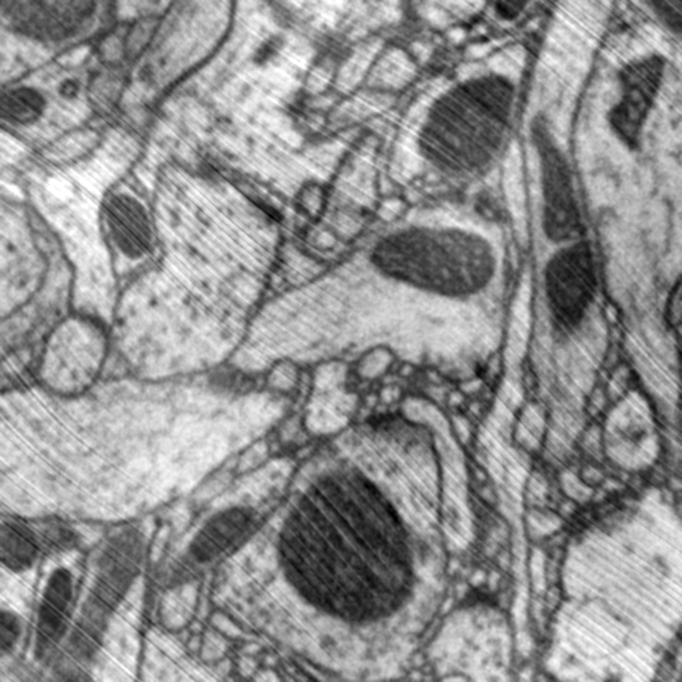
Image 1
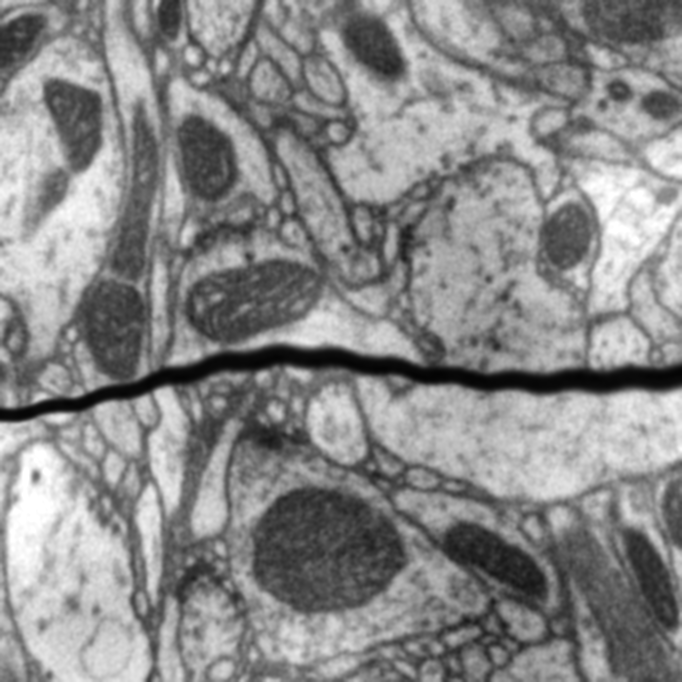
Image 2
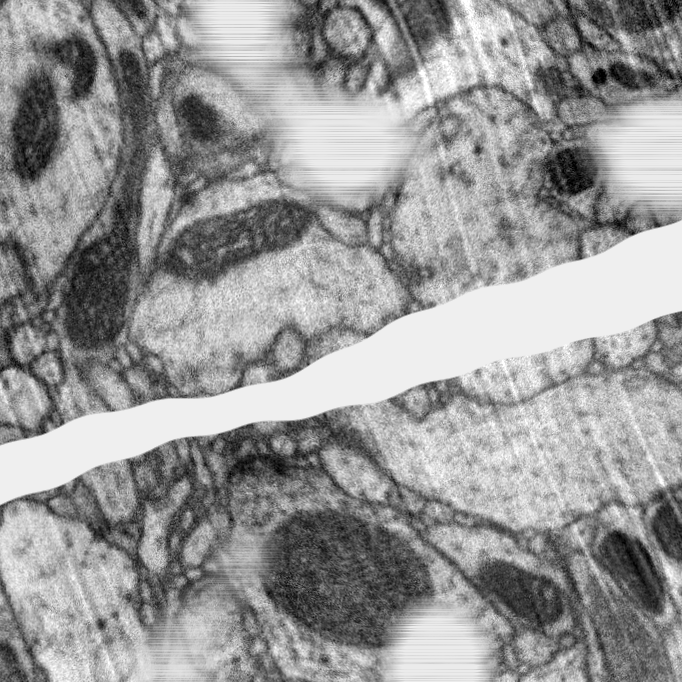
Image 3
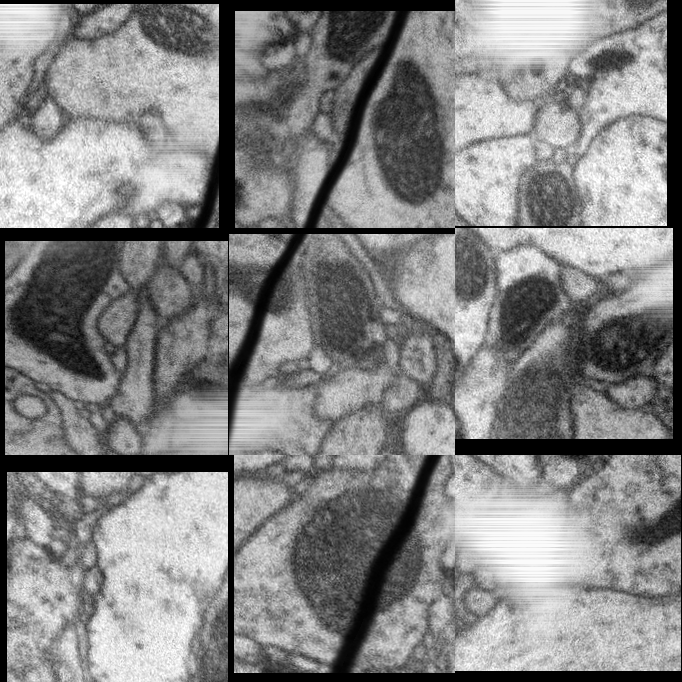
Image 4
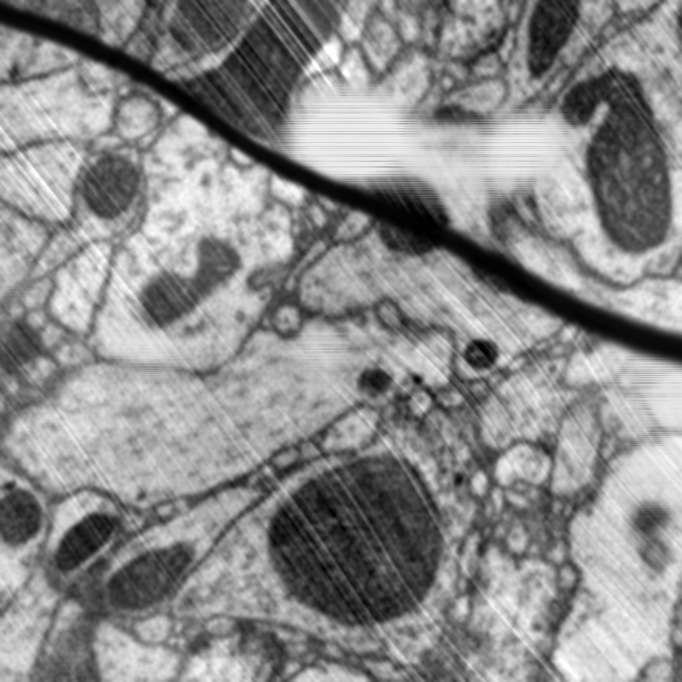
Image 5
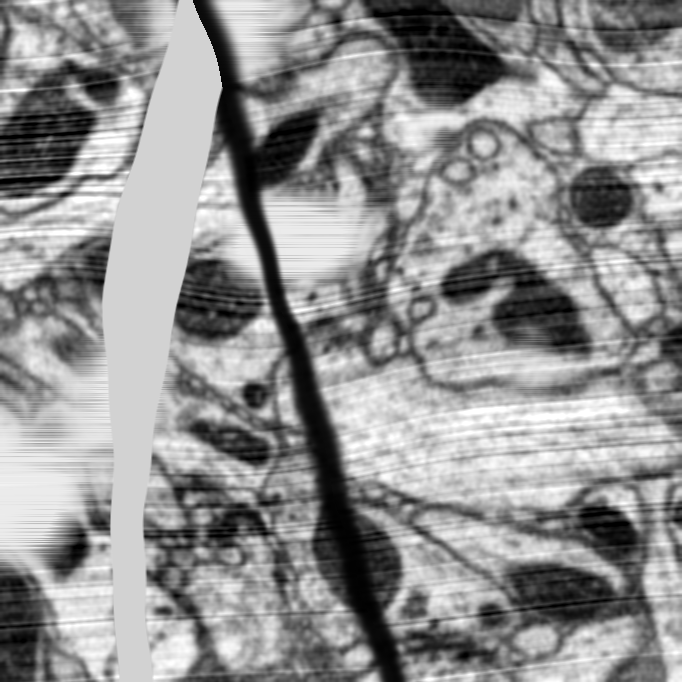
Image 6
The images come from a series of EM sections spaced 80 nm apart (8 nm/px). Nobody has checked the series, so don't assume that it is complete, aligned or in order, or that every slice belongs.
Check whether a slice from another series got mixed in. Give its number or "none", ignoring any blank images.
none

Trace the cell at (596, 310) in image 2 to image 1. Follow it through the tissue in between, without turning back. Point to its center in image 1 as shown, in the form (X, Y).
(68, 200)

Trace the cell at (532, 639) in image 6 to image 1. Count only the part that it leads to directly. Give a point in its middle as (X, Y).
(177, 605)

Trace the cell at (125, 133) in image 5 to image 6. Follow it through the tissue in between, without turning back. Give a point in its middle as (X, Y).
(560, 137)

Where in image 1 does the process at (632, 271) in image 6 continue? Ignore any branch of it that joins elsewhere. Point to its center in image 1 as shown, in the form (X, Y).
(73, 356)

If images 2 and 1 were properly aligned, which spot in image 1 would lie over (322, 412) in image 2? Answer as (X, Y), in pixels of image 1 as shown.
(347, 390)

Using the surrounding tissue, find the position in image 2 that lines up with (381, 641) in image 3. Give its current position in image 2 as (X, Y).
(356, 605)

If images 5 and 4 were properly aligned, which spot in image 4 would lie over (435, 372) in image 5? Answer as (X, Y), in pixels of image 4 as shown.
(193, 187)

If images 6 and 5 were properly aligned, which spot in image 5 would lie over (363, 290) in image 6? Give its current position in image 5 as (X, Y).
(318, 254)

